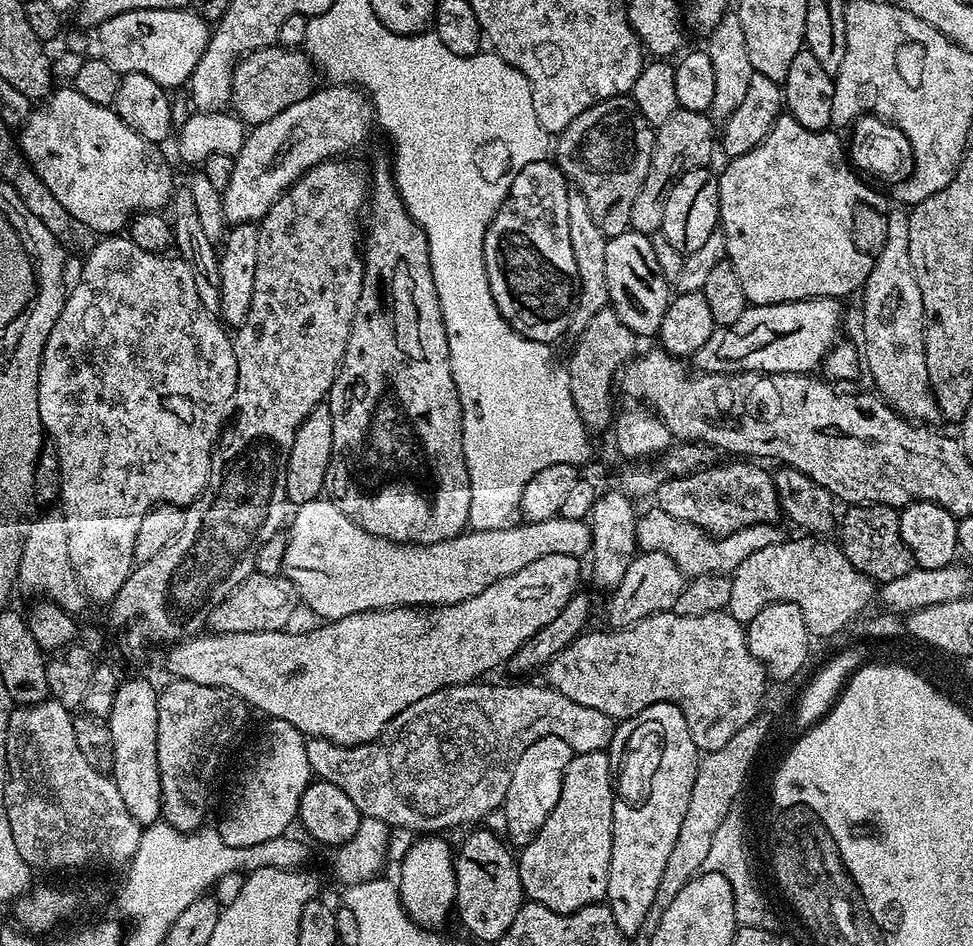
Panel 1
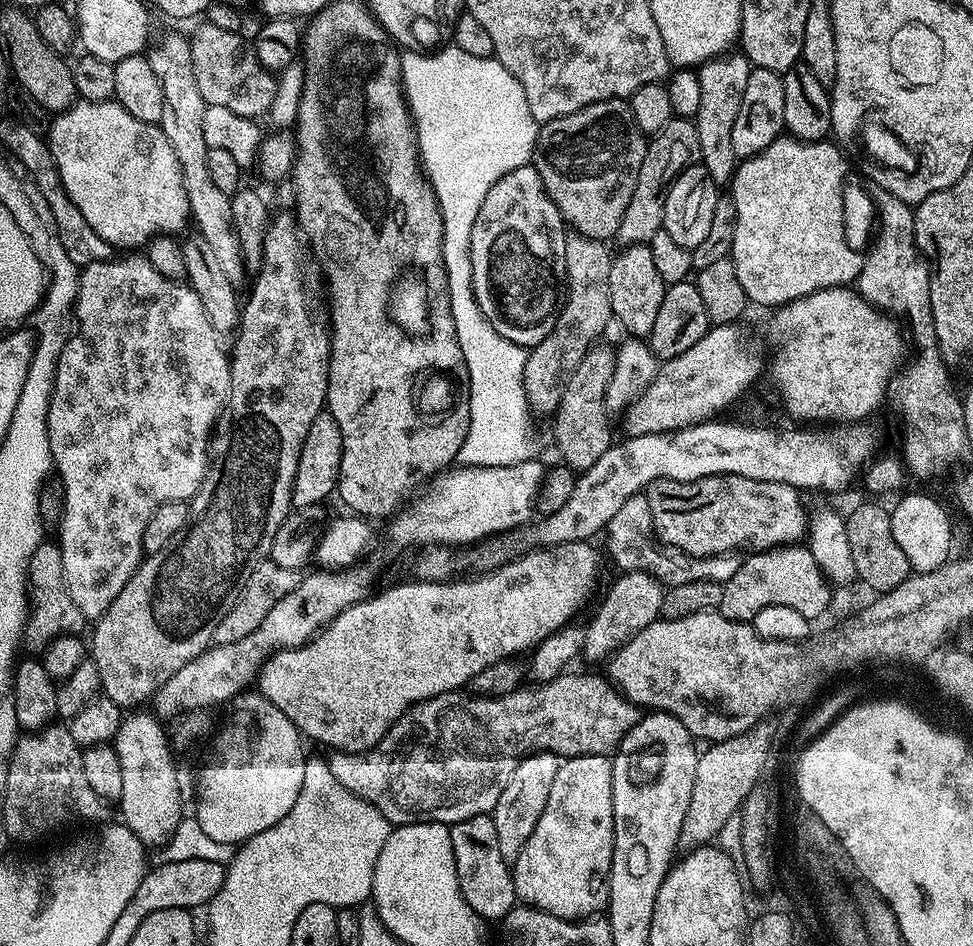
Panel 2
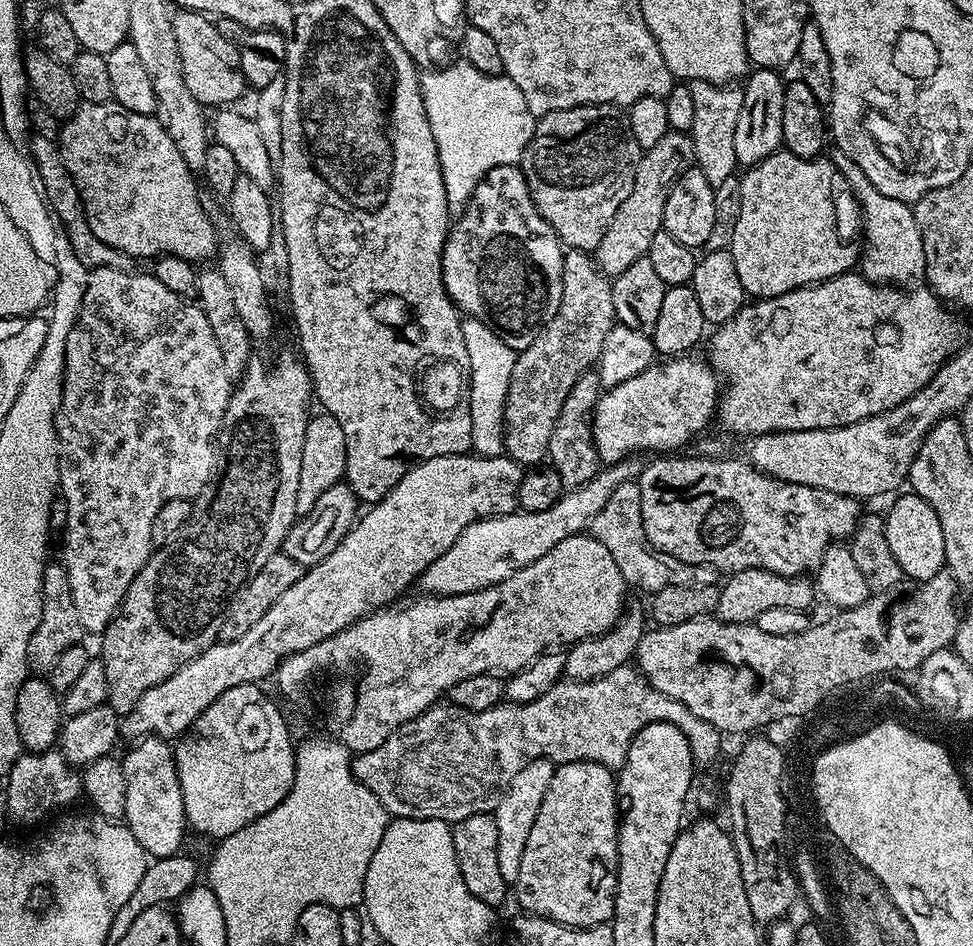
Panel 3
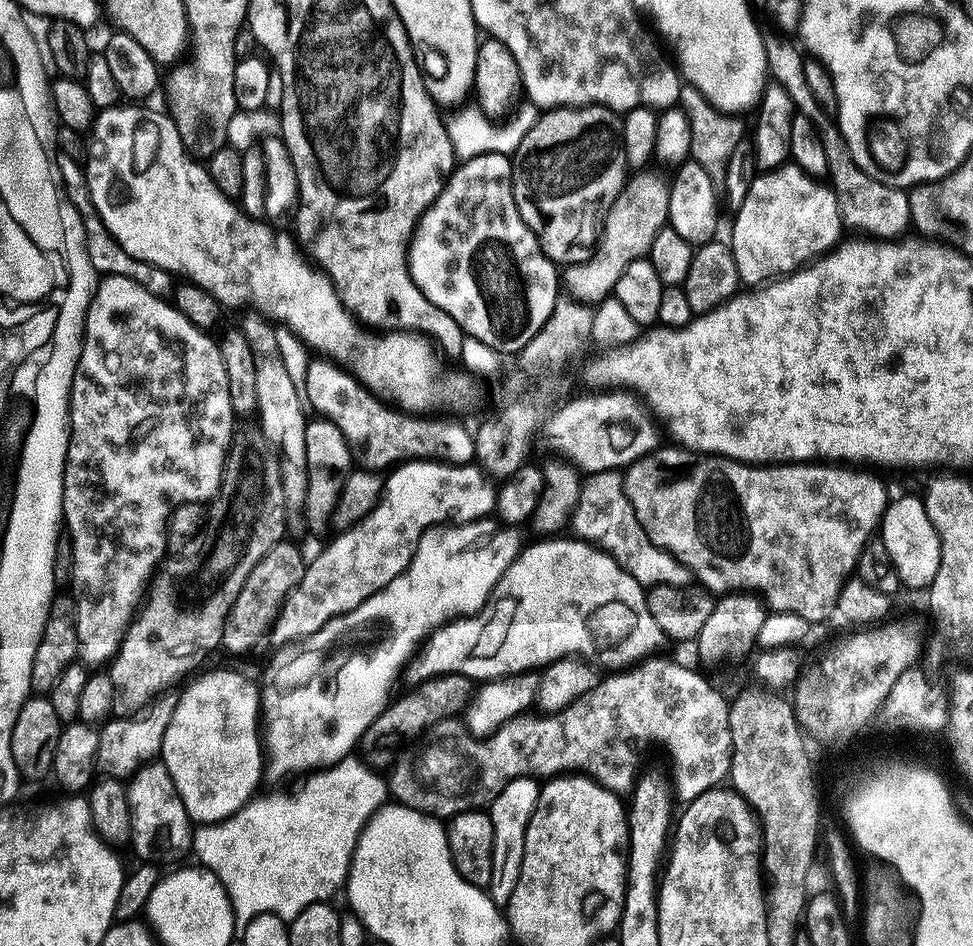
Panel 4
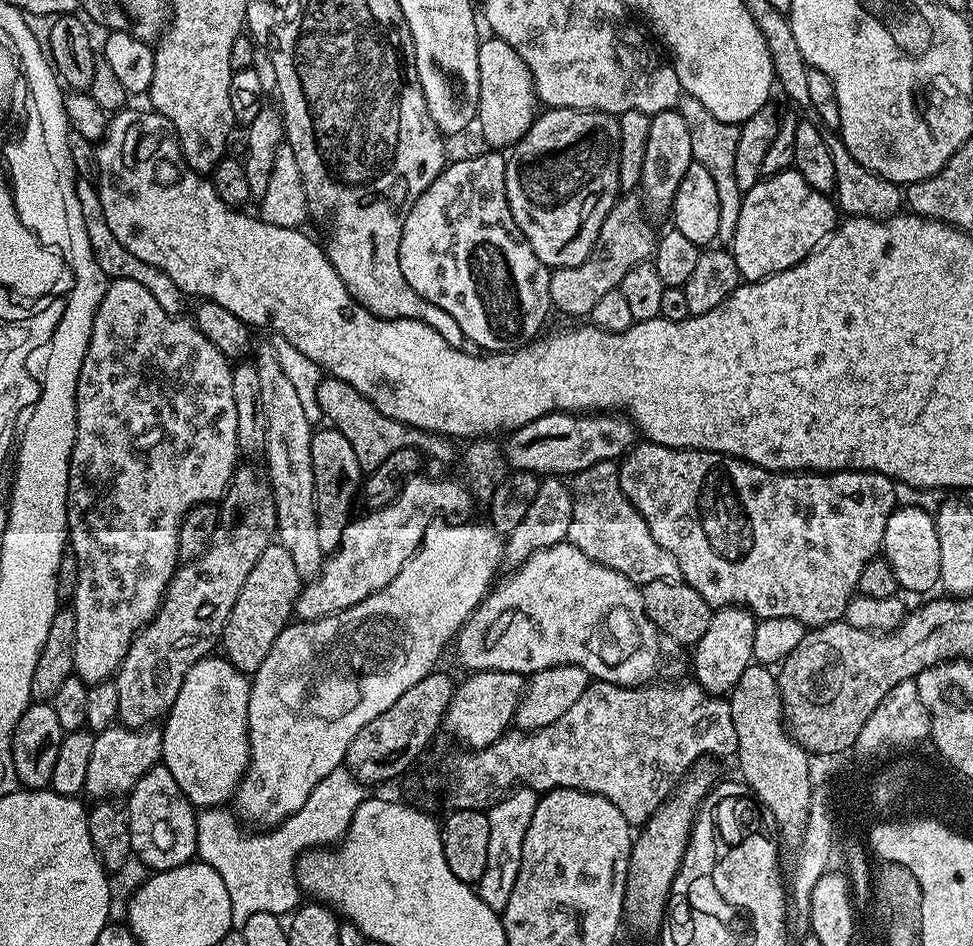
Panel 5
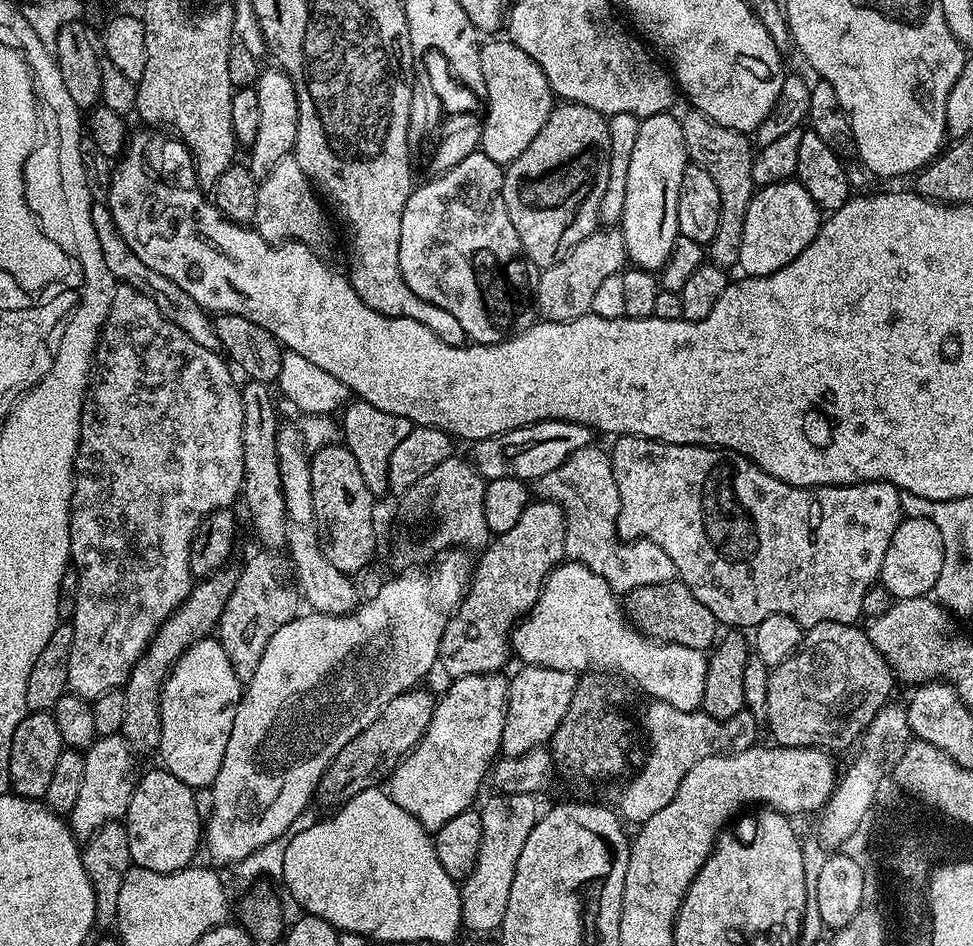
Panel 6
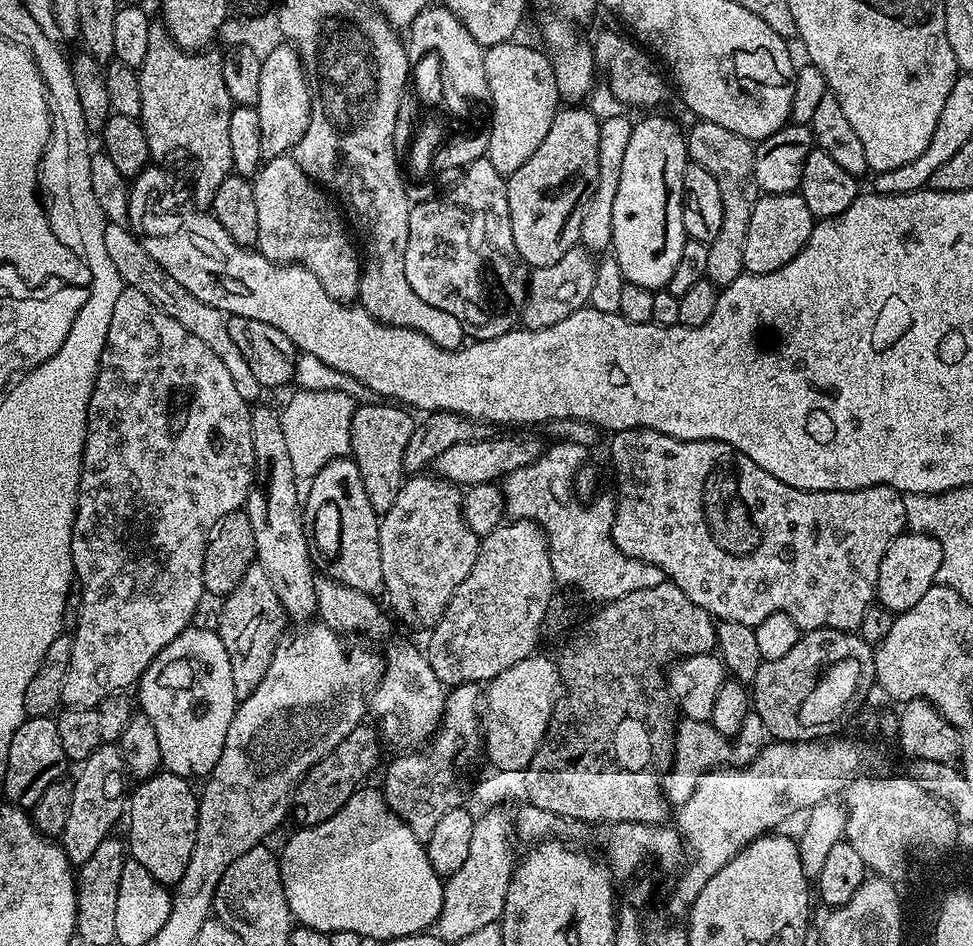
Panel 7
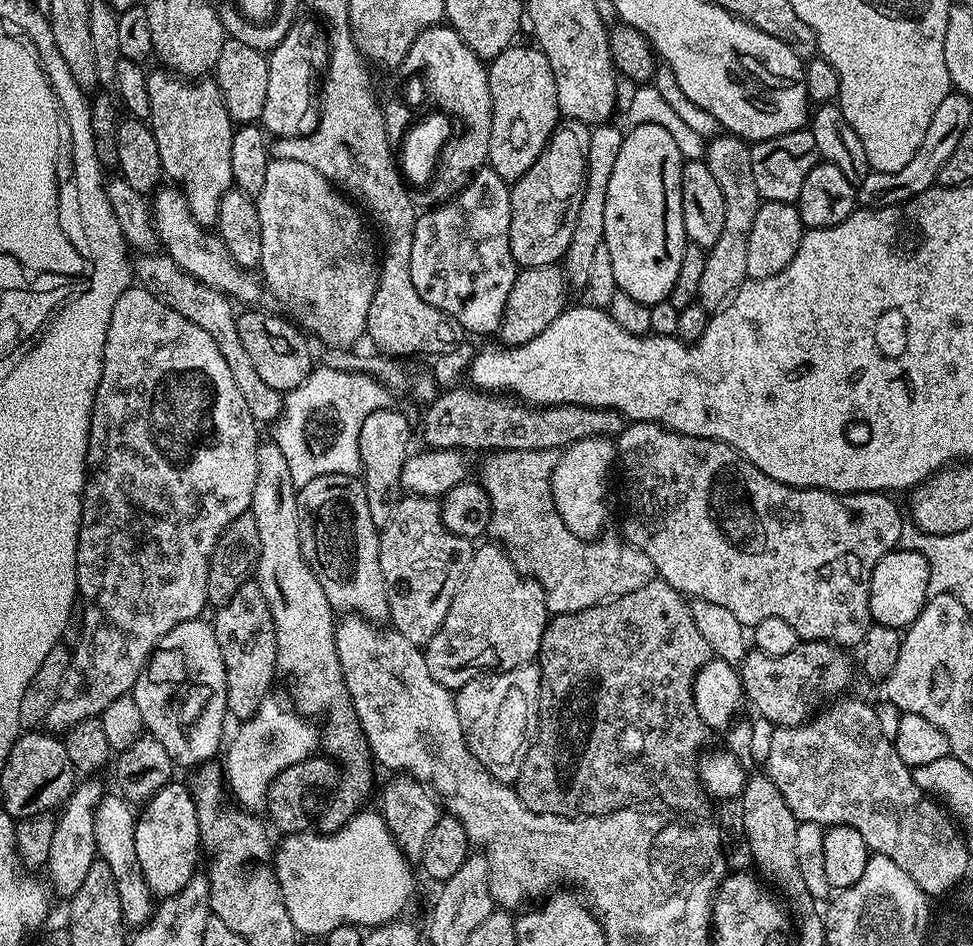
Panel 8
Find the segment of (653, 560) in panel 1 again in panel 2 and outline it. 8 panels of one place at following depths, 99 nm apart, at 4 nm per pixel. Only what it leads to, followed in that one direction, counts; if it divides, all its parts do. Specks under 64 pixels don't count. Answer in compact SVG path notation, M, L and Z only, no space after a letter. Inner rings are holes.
M621 571L619 575L620 577L609 586L604 601L597 606L592 621L587 621L583 659L605 661L634 635L661 619L660 611L666 591L665 585L648 572Z

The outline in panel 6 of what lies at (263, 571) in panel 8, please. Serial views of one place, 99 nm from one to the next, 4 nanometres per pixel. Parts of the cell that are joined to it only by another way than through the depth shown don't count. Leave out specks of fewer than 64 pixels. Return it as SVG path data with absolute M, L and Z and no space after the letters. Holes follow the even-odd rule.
M248 380L240 388L242 398L242 452L244 454L244 486L242 504L252 515L252 528L268 550L283 549L286 538L286 504L283 501L282 479L279 473L277 435L282 422L276 418L276 404L272 401L272 388L257 380Z

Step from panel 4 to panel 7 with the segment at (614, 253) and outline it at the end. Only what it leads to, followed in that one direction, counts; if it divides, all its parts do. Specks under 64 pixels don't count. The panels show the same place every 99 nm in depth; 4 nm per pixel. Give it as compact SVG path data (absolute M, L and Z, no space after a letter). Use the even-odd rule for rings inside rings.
M583 247L571 248L558 262L533 271L526 280L526 295L522 309L525 329L549 328L562 318L570 318L578 309L585 307L590 298L590 286L594 286L597 261Z

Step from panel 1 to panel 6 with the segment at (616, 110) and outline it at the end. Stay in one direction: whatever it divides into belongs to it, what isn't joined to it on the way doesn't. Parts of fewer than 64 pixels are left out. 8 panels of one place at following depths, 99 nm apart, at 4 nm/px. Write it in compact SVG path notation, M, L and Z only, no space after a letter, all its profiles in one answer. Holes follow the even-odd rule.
M557 103L550 118L546 118L546 126L538 130L534 142L530 142L530 146L526 146L526 150L522 150L522 154L518 154L518 158L504 168L502 182L506 214L510 214L510 222L514 222L514 230L518 230L525 257L533 265L536 263L537 269L543 270L558 263L567 249L597 231L600 214L598 181L606 178L610 178L610 130L607 119L598 110L590 110L590 106Z

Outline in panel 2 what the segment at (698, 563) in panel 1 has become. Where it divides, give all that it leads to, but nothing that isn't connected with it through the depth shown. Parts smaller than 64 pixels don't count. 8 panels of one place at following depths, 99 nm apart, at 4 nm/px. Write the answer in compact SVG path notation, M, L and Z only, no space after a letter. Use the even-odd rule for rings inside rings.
M647 495L632 496L610 518L606 529L608 552L617 564L617 569L625 572L648 572L661 584L671 586L682 582L702 582L713 580L724 585L727 580L738 574L741 557L736 552L726 552L722 556L687 556L682 550L665 546L654 535L650 502Z

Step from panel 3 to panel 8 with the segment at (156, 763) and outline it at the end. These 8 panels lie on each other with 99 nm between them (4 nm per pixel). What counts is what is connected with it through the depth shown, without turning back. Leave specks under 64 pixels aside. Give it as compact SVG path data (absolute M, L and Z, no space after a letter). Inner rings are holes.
M176 783L164 784L162 790L158 790L158 794L154 794L149 798L147 804L139 809L138 819L135 821L134 854L137 862L140 863L141 874L148 883L153 897L156 898L178 894L182 890L182 886L186 886L186 882L190 882L190 878L197 871L196 855L202 852L196 803L192 800L189 785Z

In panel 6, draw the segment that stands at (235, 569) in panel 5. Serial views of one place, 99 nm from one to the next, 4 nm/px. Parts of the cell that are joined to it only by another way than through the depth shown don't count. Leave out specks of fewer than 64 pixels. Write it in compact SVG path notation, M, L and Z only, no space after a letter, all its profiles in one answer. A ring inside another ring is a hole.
M221 570L213 572L211 576L193 583L192 592L178 607L166 618L166 622L156 631L156 637L148 644L142 658L134 666L128 676L128 683L123 685L122 691L126 698L126 715L122 717L122 726L119 735L130 747L133 753L155 753L160 746L162 738L162 722L160 721L160 690L172 671L172 665L177 658L196 640L203 640L208 632L217 627L220 615L230 598L236 585L237 573L235 571Z

